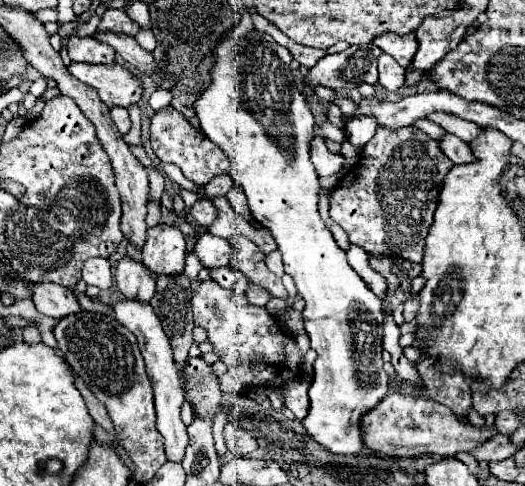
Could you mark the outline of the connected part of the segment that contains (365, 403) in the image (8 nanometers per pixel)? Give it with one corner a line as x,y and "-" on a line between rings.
239,26
231,28
225,32
223,40
215,46
213,50
213,56
215,56
215,64
211,66
209,74
211,74
211,82
209,86
205,88
205,92
197,98
197,102
193,104
195,106
195,112
197,112
197,118
201,122
201,130
203,134
215,142
231,160
231,168
229,176
235,184
239,184
245,194
247,194
247,200
249,200
249,210
253,214
253,218
257,222
261,222
267,230
271,230
275,242
277,242
277,248
281,250
283,254
283,264
285,264
285,272
293,278
293,282
297,284
297,290
301,294
301,298
305,300
305,308
303,308
303,320
305,320
305,330
311,338
311,348
317,352
317,360
313,364
315,368
315,376
311,380
311,386
309,386
309,398
311,398
311,408
309,408
309,414
305,416
303,420
303,426
305,430
319,442
323,444
325,448
329,448
331,452
335,454
357,454
361,448
363,448
363,430
361,430
361,420
363,416
373,410
387,394
389,390
389,376
383,368
383,358
381,358
381,352
383,352
383,346
381,346
381,338
383,338
383,312
381,312
381,300
373,294
373,290
365,284
365,280
349,266
347,258
345,258
345,250
341,250
333,238
333,234
329,232
329,228
325,226
325,222
321,220
319,216
319,210
317,210
317,192
319,192
319,178
317,178
317,172
313,170
313,164
309,162
309,146
311,146
311,140
313,140
313,130
315,130
315,118
309,110
309,104
305,100
305,96
299,92
299,88
295,86
293,78
291,78
291,54
287,48
279,46
269,34
263,34
261,40
255,40
257,38
257,30
249,30
249,32
243,32
241,36
237,36
237,30

